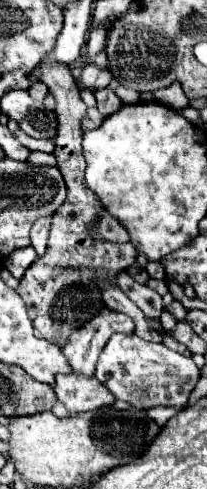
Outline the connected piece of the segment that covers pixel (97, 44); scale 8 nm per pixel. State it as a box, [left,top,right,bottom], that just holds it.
[86,17,114,63]

